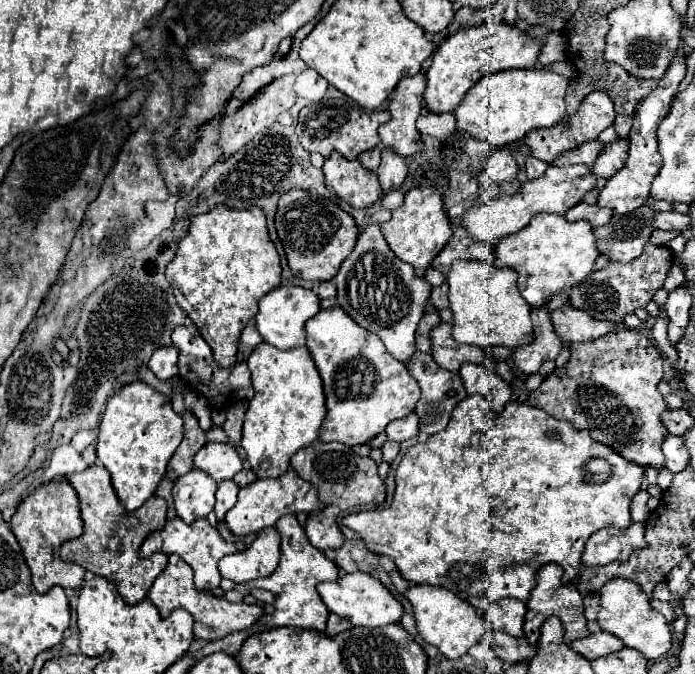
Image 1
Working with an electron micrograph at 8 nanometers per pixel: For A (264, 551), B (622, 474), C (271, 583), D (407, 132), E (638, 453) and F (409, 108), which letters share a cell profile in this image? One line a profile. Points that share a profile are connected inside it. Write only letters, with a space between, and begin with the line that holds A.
A
B
C
D F
E

